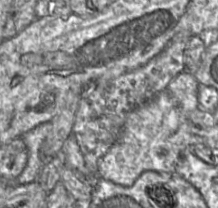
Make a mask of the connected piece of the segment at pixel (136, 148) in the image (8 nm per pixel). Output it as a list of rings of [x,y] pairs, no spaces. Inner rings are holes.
[[[184,70],[153,98],[132,110],[126,117],[120,137],[99,160],[98,178],[122,186],[132,186],[145,171],[176,173],[181,153],[189,148],[189,115],[198,106],[199,83],[192,72]]]

